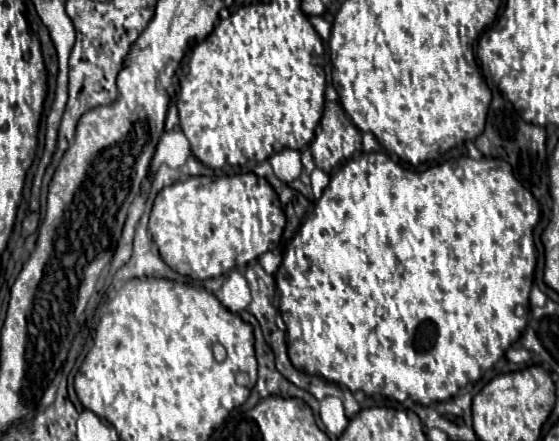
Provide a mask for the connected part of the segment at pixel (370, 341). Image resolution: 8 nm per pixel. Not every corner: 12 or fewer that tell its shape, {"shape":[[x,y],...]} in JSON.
{"shape":[[497,158],[331,176],[275,274],[299,372],[423,406],[527,326]]}

